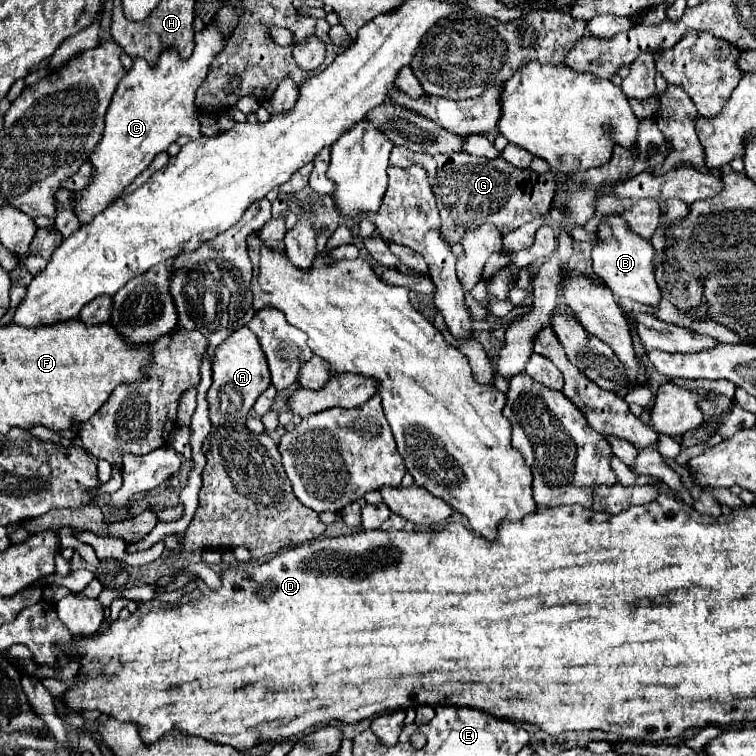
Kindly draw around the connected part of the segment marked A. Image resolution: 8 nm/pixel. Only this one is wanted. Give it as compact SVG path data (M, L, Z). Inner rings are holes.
M249 327L237 329L231 333L221 345L215 347L213 355L213 385L207 393L209 401L209 417L215 427L225 425L231 419L241 419L249 415L255 399L271 385L271 375L267 369L267 359L263 357L263 349Z

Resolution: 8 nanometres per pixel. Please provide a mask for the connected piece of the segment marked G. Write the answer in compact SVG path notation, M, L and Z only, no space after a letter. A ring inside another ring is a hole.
M393 147L389 163L395 167L411 167L417 163L427 169L433 193L437 197L437 207L441 211L441 233L449 245L459 243L467 229L475 229L481 223L493 223L501 235L507 235L537 215L549 213L555 223L569 217L565 211L555 207L549 211L555 195L555 171L535 175L531 169L515 169L501 157L483 161L483 157L469 153L451 153L451 157L447 157L441 153L413 153L403 147Z

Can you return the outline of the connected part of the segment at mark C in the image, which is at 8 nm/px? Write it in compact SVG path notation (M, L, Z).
M223 7L217 13L215 23L207 25L201 33L195 35L195 51L189 59L181 59L175 49L165 49L155 67L147 65L143 59L133 59L131 71L121 79L107 109L103 137L89 155L95 173L83 189L73 191L71 195L73 213L83 225L91 223L97 213L101 213L115 199L119 199L125 187L131 185L135 177L149 167L157 153L167 151L167 147L177 141L177 137L203 137L199 111L193 105L193 95L195 89L203 83L211 61L223 47L223 37L227 37L227 33L235 27L237 19L239 7Z

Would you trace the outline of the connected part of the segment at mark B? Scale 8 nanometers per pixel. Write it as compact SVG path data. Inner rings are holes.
M609 215L603 219L599 231L599 241L593 247L593 271L595 275L613 291L617 299L627 297L643 305L659 307L661 293L655 283L653 275L653 263L655 263L655 249L649 241L643 241L639 235L635 235L623 217Z

